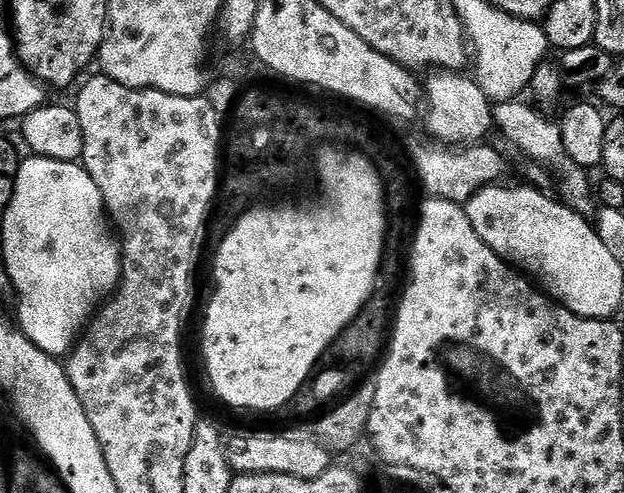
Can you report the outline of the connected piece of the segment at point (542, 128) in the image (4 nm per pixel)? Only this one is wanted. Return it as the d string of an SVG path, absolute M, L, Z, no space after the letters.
M526 100L500 102L494 106L494 124L497 133L502 133L520 153L531 158L538 166L543 166L554 177L558 185L557 197L570 209L579 214L589 215L590 200L592 204L592 180L588 175L587 167L576 164L568 152L564 152L564 136L561 125L553 117L544 115L537 107Z

